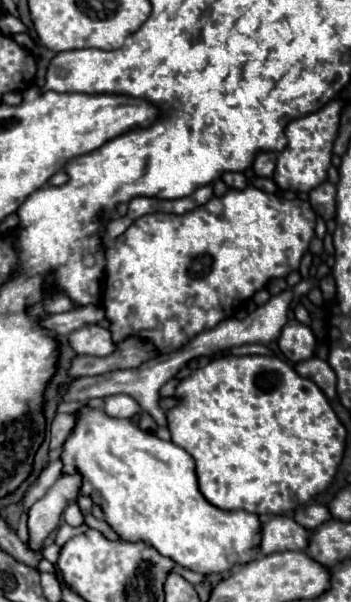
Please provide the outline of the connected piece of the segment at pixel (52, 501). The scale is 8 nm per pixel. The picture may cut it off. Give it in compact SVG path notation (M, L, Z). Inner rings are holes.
M60 474L56 484L30 508L28 528L32 550L42 550L44 538L58 526L58 520L68 506L68 500L76 500L82 488L82 474Z

